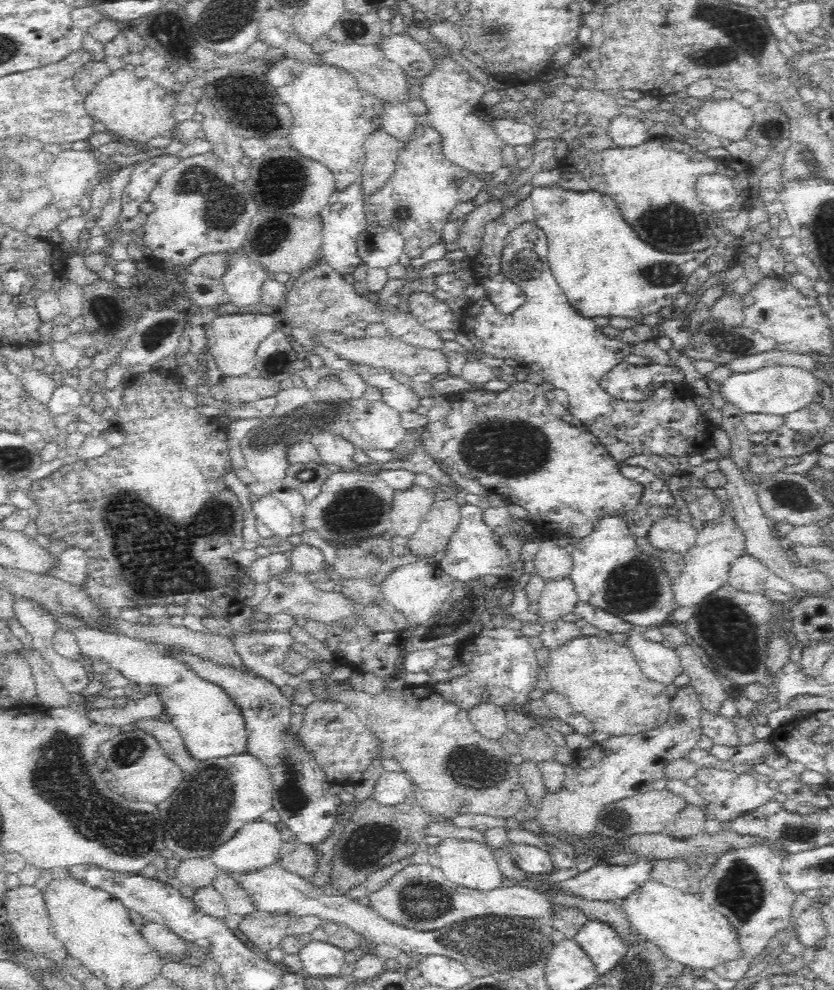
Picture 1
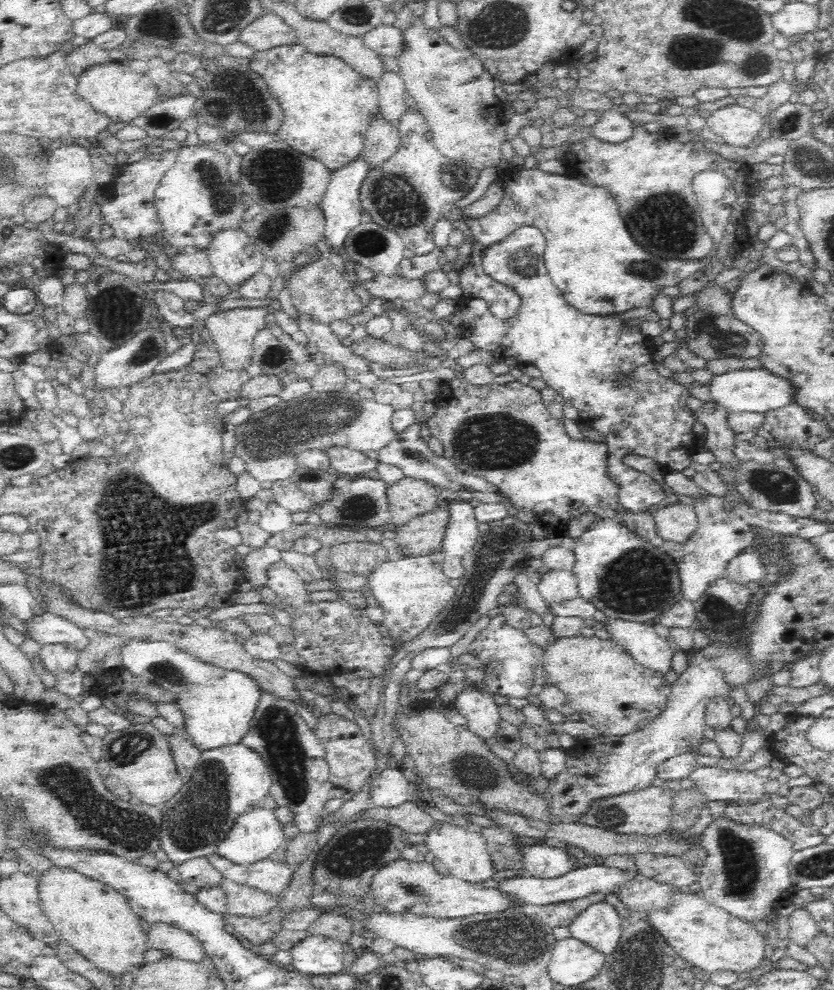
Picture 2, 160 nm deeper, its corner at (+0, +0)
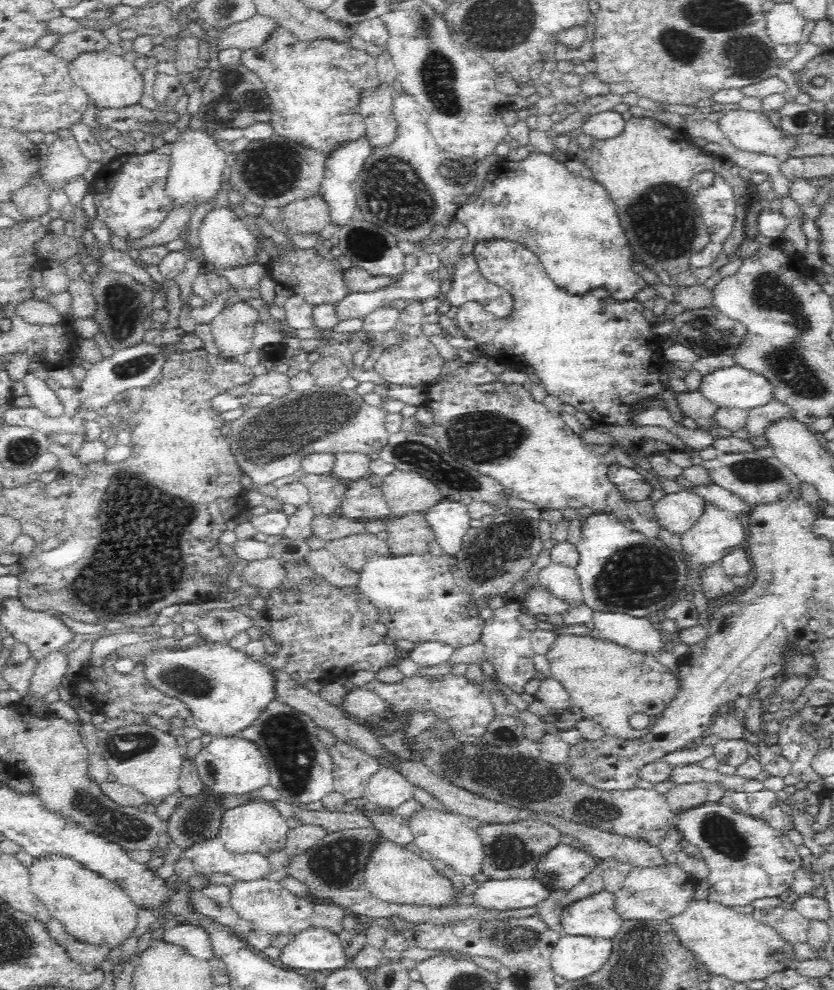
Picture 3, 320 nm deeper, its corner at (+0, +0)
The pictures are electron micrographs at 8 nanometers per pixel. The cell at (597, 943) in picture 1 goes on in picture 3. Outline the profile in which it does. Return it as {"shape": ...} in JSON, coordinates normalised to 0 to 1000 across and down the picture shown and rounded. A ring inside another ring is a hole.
{"shape":[[[723,898],[674,918],[671,931],[683,945],[735,951],[747,932],[741,920],[735,919],[736,913],[735,902]]]}

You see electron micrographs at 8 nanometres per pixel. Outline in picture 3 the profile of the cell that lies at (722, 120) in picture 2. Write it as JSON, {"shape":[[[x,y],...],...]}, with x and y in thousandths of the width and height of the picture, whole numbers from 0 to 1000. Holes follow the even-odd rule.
{"shape":[[[891,110],[878,111],[867,115],[860,125],[872,142],[885,152],[936,158],[947,157],[946,154],[957,147],[951,138],[947,139],[946,135],[940,135],[938,131],[933,131],[922,119],[914,116],[912,113]]]}

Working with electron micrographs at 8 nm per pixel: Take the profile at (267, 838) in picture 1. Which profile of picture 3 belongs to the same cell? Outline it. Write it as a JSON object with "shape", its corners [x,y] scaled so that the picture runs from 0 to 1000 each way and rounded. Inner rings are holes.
{"shape":[[[314,806],[302,807],[295,812],[271,817],[261,846],[273,861],[288,863],[312,862],[321,864],[327,860],[341,859],[348,836],[333,817],[324,814]]]}

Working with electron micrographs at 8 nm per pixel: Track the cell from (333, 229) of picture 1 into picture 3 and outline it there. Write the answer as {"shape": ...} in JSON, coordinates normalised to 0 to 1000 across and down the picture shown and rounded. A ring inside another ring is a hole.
{"shape":[[[436,137],[428,143],[411,146],[405,153],[396,156],[396,159],[392,159],[388,182],[384,187],[382,196],[396,210],[396,224],[405,230],[418,226],[424,212],[429,210],[424,184],[429,180],[430,173],[436,170],[439,161],[446,156],[446,152],[441,139]]]}

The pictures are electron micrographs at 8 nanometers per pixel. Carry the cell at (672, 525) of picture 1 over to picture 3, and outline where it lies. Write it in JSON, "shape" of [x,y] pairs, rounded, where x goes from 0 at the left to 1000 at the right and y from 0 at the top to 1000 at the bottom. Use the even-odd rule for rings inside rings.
{"shape":[[[813,496],[796,500],[785,509],[788,526],[793,533],[818,542],[843,518],[843,503],[829,496]]]}

